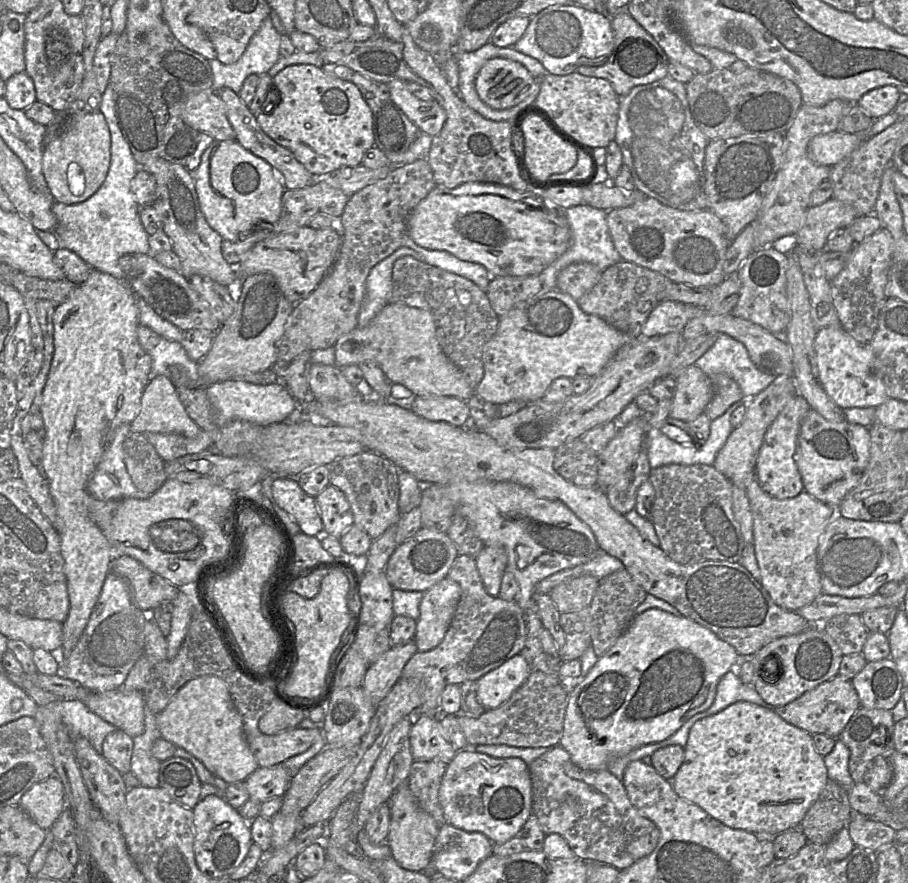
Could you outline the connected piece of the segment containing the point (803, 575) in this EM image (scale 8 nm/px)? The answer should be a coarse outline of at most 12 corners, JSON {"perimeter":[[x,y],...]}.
{"perimeter":[[806,491],[746,493],[760,583],[796,612],[822,594],[821,535],[837,511]]}

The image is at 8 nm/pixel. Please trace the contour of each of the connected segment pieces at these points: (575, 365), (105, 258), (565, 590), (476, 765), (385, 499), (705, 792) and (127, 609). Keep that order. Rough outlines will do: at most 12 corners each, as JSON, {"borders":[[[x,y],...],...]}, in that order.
{"borders":[[[557,289],[499,317],[475,393],[542,399],[636,338]],[[110,81],[98,110],[107,177],[75,205],[53,203],[59,248],[127,282],[150,254],[131,191],[139,166],[117,125]],[[568,579],[548,594],[560,613],[590,607],[599,580]],[[464,748],[438,798],[493,844],[532,814],[529,766]],[[365,450],[328,465],[372,540],[399,521],[400,470]],[[745,701],[691,727],[671,779],[732,829],[800,827],[811,734]],[[110,571],[56,675],[122,688],[145,653],[149,612]]]}

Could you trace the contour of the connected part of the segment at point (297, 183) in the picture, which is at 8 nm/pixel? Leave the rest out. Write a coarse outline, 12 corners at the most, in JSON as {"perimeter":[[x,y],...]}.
{"perimeter":[[229,88],[216,91],[235,140],[277,171],[285,190],[315,178],[271,140]]}

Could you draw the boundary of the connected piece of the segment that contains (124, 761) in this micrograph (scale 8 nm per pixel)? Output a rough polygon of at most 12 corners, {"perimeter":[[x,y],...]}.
{"perimeter":[[116,729],[101,755],[123,775],[131,772],[133,739]]}

